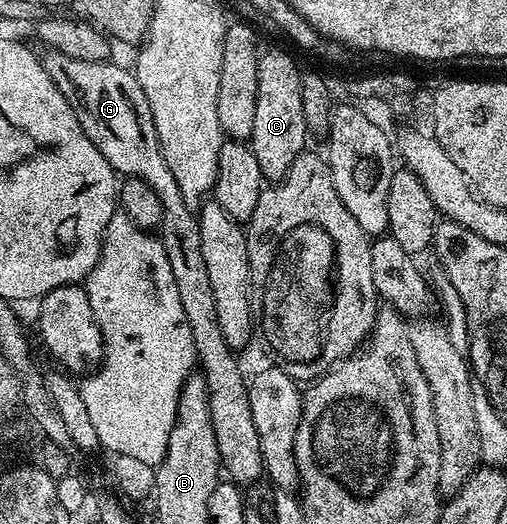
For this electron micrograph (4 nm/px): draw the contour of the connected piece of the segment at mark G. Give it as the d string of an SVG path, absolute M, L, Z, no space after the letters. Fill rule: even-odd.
M44 49L39 52L40 63L46 73L58 85L62 97L74 109L74 117L78 125L94 141L98 153L106 157L113 171L120 177L131 177L146 181L154 193L158 193L158 201L162 205L162 217L158 228L158 238L162 249L166 249L166 257L170 257L170 270L174 272L174 281L178 284L178 297L182 301L182 313L186 313L186 321L190 325L190 337L194 337L194 349L198 360L199 370L208 386L208 408L210 421L214 425L215 443L218 445L220 459L227 476L238 485L254 482L263 476L263 459L261 457L261 442L258 441L258 429L254 429L254 417L250 413L250 397L246 374L240 368L237 356L231 347L226 345L226 337L222 337L222 328L218 325L218 309L214 305L214 288L210 285L210 277L206 270L206 260L202 257L202 233L197 212L186 205L182 197L182 189L178 189L178 181L174 181L174 173L170 173L170 165L162 157L162 149L158 141L158 133L154 125L154 117L150 113L150 101L146 101L146 93L142 93L142 85L138 85L135 74L124 67L119 67L113 61L82 61L70 57L61 51Z

